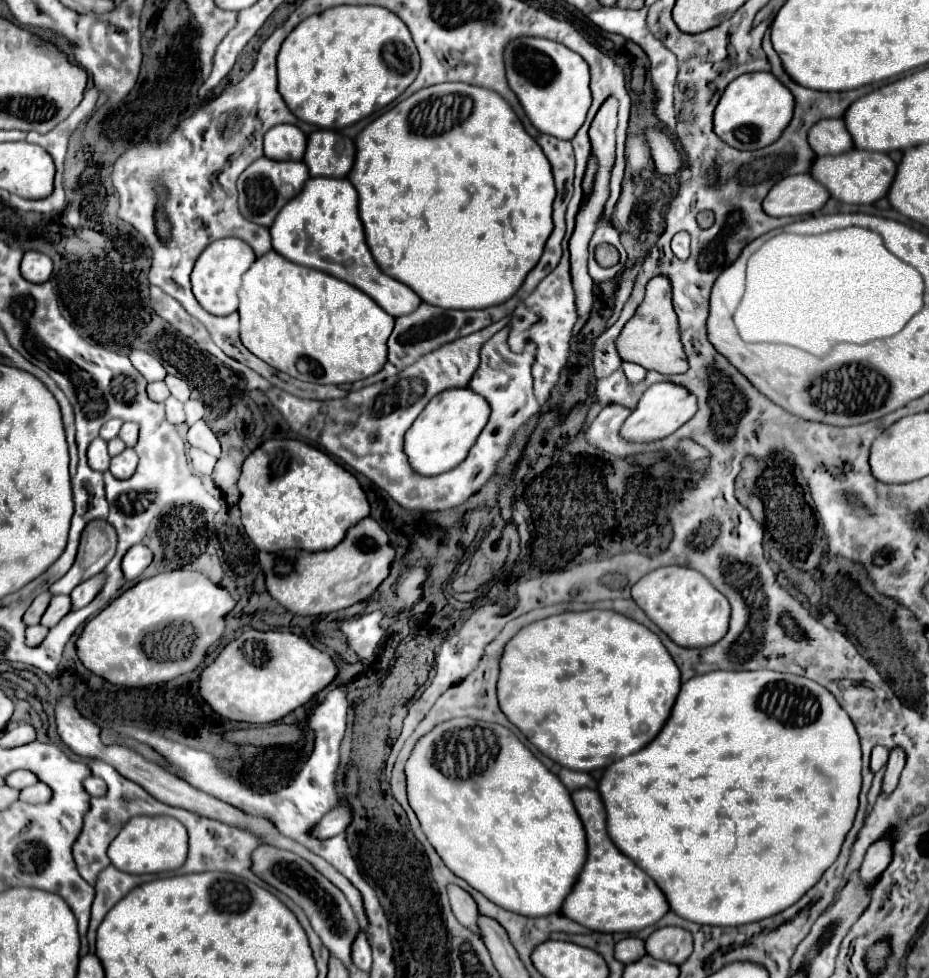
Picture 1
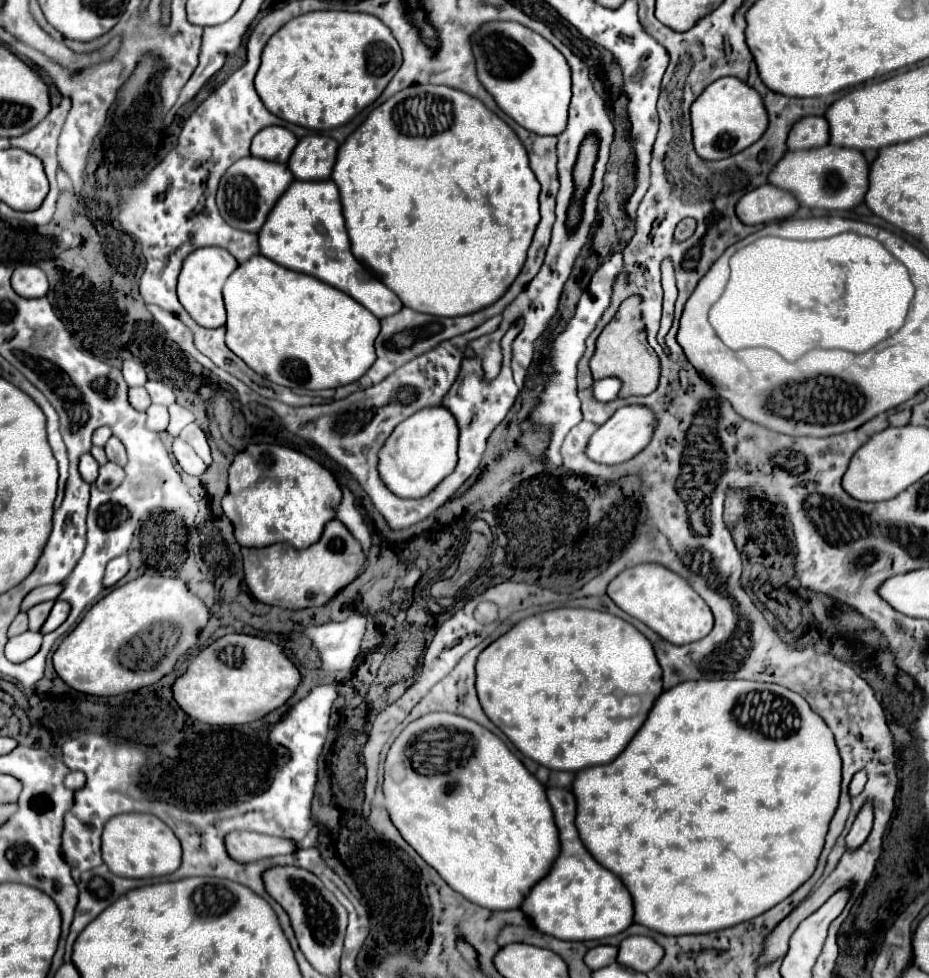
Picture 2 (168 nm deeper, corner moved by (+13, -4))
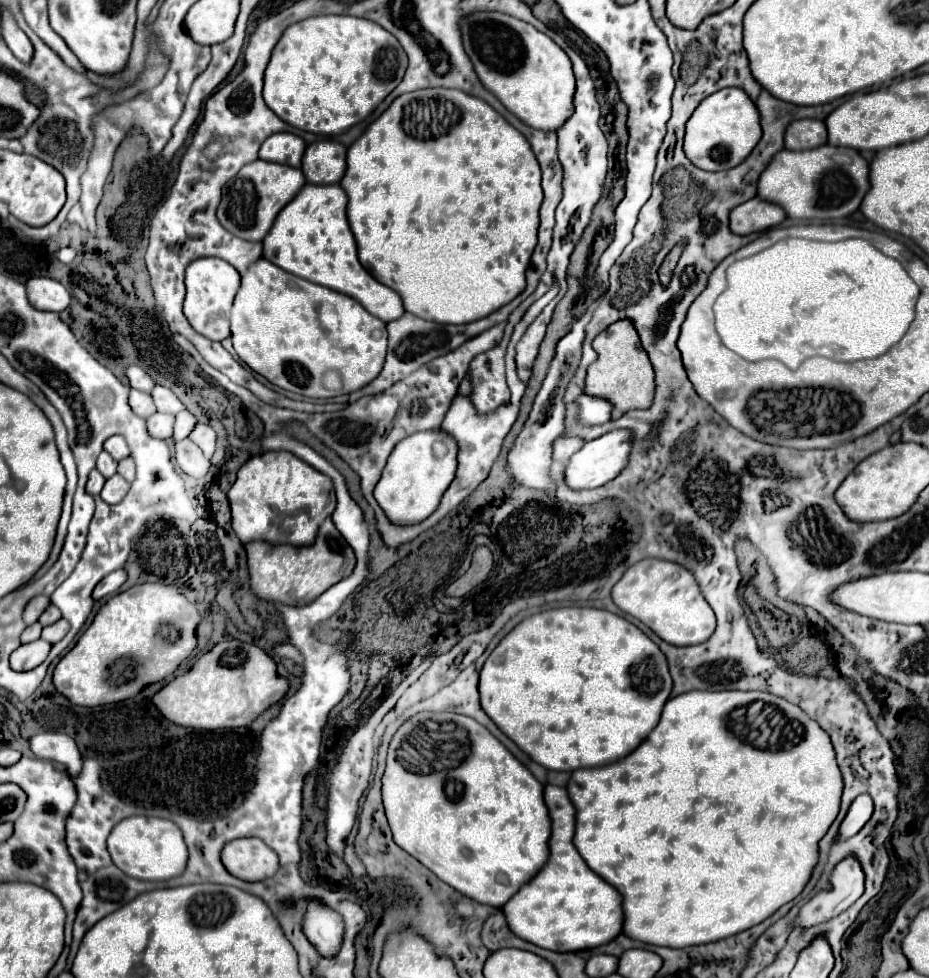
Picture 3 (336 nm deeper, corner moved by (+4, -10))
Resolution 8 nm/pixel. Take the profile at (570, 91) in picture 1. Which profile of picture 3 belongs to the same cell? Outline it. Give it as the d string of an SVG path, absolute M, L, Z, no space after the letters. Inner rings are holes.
M472 12L460 20L462 44L484 84L514 116L538 130L558 130L572 114L574 72L566 52L546 34L502 12Z

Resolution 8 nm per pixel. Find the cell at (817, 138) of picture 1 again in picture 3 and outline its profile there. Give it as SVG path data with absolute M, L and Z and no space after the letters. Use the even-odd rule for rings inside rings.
M796 120L786 128L784 146L788 150L808 150L826 144L826 124L822 120Z

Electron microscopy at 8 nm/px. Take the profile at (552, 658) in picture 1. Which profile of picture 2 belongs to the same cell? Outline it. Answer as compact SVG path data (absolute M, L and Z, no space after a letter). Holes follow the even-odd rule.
M557 608L517 622L477 658L477 694L485 714L531 760L551 768L579 772L613 762L663 692L661 666L651 642L629 622L599 610Z

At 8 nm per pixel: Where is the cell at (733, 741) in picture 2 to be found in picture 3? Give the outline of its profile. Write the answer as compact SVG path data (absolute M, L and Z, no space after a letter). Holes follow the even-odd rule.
M694 690L666 702L658 726L634 752L630 752L630 756L600 768L578 768L578 772L572 772L566 790L576 808L574 846L578 854L592 872L614 886L622 896L622 934L644 944L686 948L718 942L722 938L744 932L766 920L782 904L790 902L802 892L818 862L818 840L826 834L840 810L842 786L842 774L836 764L836 752L832 748L830 736L814 720L810 720L802 708L768 692Z

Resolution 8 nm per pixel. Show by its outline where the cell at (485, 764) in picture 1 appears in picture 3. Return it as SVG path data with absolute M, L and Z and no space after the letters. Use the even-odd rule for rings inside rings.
M418 712L412 718L408 718L390 740L388 756L386 756L386 770L382 776L382 802L384 802L386 820L388 820L388 826L392 830L394 842L404 852L408 852L410 856L420 860L428 870L432 870L438 878L442 878L454 890L462 892L464 896L468 896L480 904L488 904L494 908L500 908L502 904L506 904L506 900L510 900L514 896L514 892L518 892L518 888L524 882L528 882L540 870L544 860L548 858L551 822L548 820L546 804L542 800L542 790L544 790L544 786L482 724L474 722L468 716L450 714L450 712Z

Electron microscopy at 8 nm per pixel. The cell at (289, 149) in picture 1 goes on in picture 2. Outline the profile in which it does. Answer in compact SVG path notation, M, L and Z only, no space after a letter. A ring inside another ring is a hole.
M267 126L253 136L251 142L251 156L273 160L273 162L287 162L297 138L283 126Z

